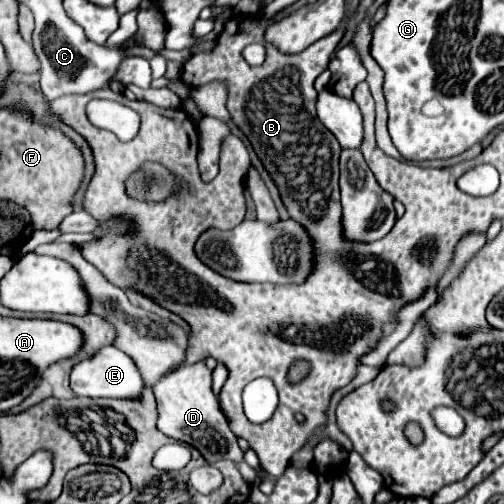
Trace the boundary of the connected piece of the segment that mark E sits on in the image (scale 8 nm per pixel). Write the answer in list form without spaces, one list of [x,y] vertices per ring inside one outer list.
[[[101,347],[91,357],[81,359],[77,365],[73,365],[71,375],[71,389],[75,395],[81,397],[111,397],[111,399],[137,399],[143,391],[143,379],[139,375],[139,369],[131,361],[129,355],[115,347]]]

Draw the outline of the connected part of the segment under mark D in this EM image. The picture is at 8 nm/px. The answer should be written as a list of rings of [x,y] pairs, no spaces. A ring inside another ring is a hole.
[[[203,361],[187,367],[177,367],[175,373],[167,373],[167,377],[159,377],[159,381],[155,381],[153,391],[157,399],[157,429],[161,433],[165,433],[171,439],[189,443],[209,463],[231,459],[239,467],[243,479],[247,483],[253,481],[253,469],[243,461],[243,451],[237,445],[237,437],[229,429],[227,419],[217,405],[217,399],[211,389],[211,371]]]

